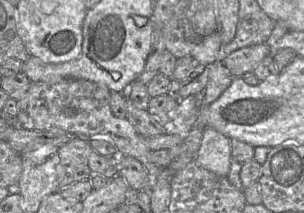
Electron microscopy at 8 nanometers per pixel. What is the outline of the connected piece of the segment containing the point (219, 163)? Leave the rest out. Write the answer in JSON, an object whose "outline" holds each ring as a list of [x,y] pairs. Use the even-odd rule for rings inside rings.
{"outline":[[[205,127],[196,163],[222,177],[227,177],[231,165],[230,138],[211,127]]]}

